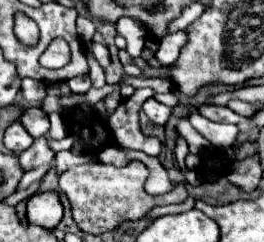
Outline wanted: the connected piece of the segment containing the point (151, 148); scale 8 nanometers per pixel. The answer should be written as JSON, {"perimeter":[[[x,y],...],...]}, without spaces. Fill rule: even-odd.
{"perimeter":[[[136,90],[130,98],[122,100],[116,112],[108,120],[108,132],[120,148],[140,150],[148,156],[158,156],[162,150],[162,142],[158,138],[146,138],[138,124],[138,110],[142,104],[152,98],[154,90]]]}

